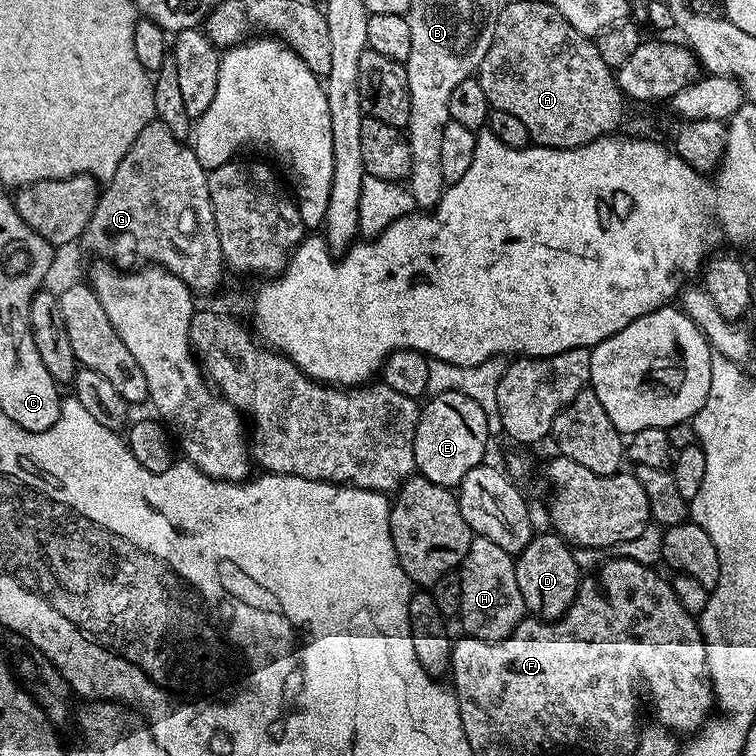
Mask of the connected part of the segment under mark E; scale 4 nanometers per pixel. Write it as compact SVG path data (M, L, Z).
M437 392L431 399L421 407L414 434L416 472L430 478L430 482L455 489L474 466L485 463L484 451L490 439L486 414L482 414L482 406L474 398L461 392Z

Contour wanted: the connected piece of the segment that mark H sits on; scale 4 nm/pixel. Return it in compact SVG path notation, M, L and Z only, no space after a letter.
M473 535L470 550L459 569L462 582L462 606L458 617L464 623L463 631L480 640L501 640L525 619L526 609L522 602L522 590L518 590L516 562L513 553L490 542L490 538Z

